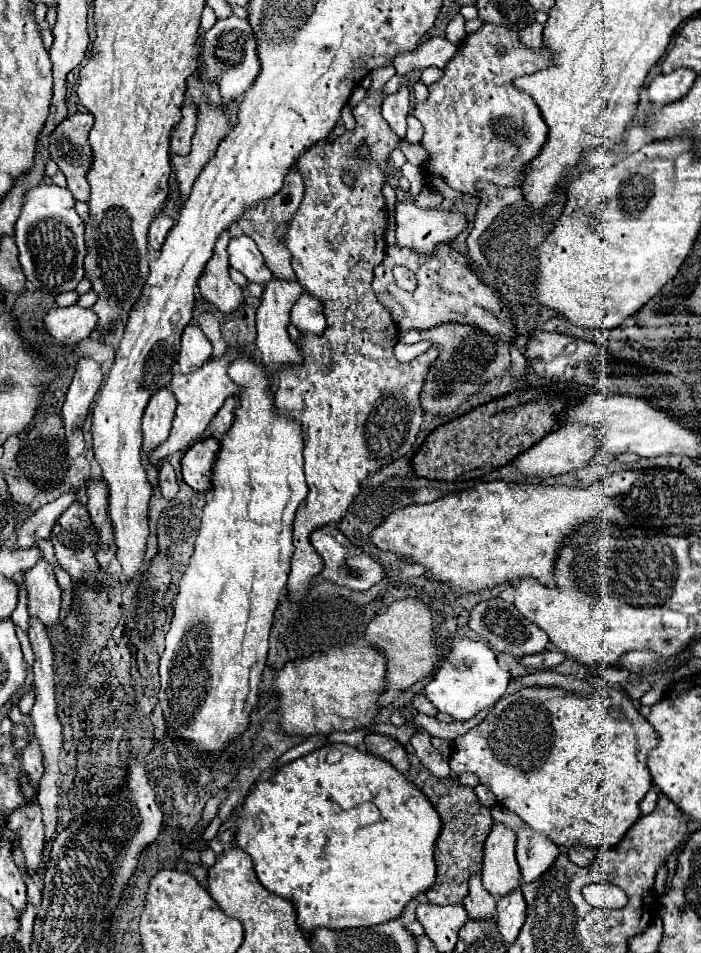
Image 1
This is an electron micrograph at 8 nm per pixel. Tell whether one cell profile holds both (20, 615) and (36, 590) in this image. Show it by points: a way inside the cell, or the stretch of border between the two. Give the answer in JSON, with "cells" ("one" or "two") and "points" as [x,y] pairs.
{"cells":"two","points":[[20,580],[27,592],[27,609],[30,617]]}

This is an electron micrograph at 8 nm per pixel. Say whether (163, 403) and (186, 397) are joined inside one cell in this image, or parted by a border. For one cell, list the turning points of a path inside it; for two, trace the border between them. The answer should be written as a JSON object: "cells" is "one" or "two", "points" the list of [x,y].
{"cells":"two","points":[[145,455],[151,452],[154,446],[167,440],[173,419],[175,418],[177,400],[168,386]]}

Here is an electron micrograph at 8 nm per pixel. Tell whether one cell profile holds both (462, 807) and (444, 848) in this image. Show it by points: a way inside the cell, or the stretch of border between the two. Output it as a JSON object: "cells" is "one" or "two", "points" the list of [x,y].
{"cells":"one","points":[[461,820],[446,832]]}

